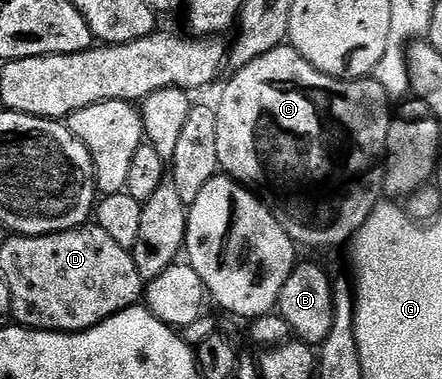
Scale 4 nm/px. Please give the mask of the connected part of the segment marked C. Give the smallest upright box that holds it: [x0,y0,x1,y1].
[214,44,394,247]

